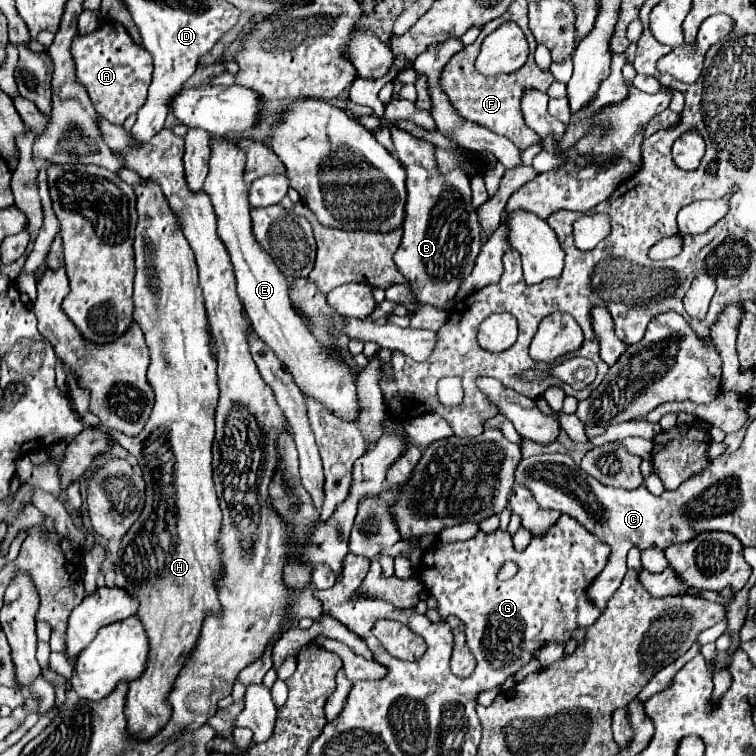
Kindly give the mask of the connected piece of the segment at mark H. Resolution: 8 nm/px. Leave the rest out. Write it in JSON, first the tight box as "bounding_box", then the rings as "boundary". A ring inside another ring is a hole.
{"bounding_box":[109,180,221,738],"boundary":[[[143,180],[143,184],[135,186],[135,194],[137,194],[137,212],[139,212],[139,224],[137,224],[137,230],[135,230],[135,266],[137,266],[137,274],[135,274],[135,294],[133,294],[133,302],[135,302],[135,324],[139,324],[139,328],[143,330],[143,336],[147,340],[147,346],[149,346],[149,352],[151,352],[151,364],[149,364],[149,370],[147,370],[147,382],[151,384],[153,392],[155,392],[155,404],[153,404],[153,410],[151,410],[151,416],[145,424],[145,428],[139,432],[139,436],[131,438],[131,436],[125,436],[121,434],[119,430],[109,430],[109,436],[111,440],[119,442],[127,452],[131,452],[143,466],[143,480],[147,484],[147,500],[145,500],[145,508],[139,516],[139,520],[129,528],[129,532],[123,536],[121,540],[121,548],[117,552],[117,558],[115,558],[115,572],[117,572],[117,578],[115,578],[115,586],[117,588],[123,588],[129,596],[135,596],[139,600],[139,608],[137,608],[137,616],[139,620],[143,622],[145,626],[145,632],[147,632],[147,638],[151,640],[151,646],[149,646],[149,660],[147,660],[147,668],[143,672],[143,676],[139,676],[139,680],[131,680],[129,684],[129,694],[127,694],[127,706],[125,706],[125,714],[127,714],[127,720],[129,720],[129,730],[133,736],[137,738],[151,738],[155,732],[159,732],[163,728],[163,724],[167,724],[167,718],[171,716],[171,708],[167,704],[167,694],[171,692],[171,686],[173,686],[173,680],[177,678],[179,670],[183,668],[183,662],[187,658],[187,654],[193,650],[197,638],[199,638],[199,632],[201,632],[201,624],[203,624],[203,618],[205,614],[211,610],[211,612],[219,612],[219,600],[217,600],[217,588],[215,588],[215,572],[219,572],[221,568],[221,562],[219,562],[219,546],[217,546],[217,540],[219,540],[219,528],[221,528],[221,508],[219,508],[219,500],[217,500],[217,494],[215,494],[215,486],[213,486],[213,470],[211,470],[211,442],[213,442],[213,434],[215,434],[215,424],[213,424],[213,416],[209,414],[211,412],[211,406],[217,402],[219,398],[219,386],[217,386],[217,364],[215,360],[211,358],[211,352],[209,352],[209,334],[207,334],[207,314],[205,314],[205,304],[203,304],[203,294],[201,294],[201,288],[199,288],[199,276],[197,276],[197,264],[195,264],[195,256],[181,232],[181,228],[177,226],[175,222],[175,216],[173,216],[173,210],[169,208],[169,202],[165,200],[161,188],[149,180]]]}

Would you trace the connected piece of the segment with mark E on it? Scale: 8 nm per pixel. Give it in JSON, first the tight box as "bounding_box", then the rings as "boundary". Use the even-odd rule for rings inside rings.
{"bounding_box":[205,136,361,422],"boundary":[[[211,136],[211,160],[209,160],[209,174],[205,180],[205,192],[211,198],[211,204],[215,208],[217,214],[217,234],[221,238],[221,242],[225,244],[229,256],[231,256],[231,264],[235,268],[235,278],[237,278],[237,294],[241,298],[243,310],[247,320],[251,322],[255,334],[275,352],[275,356],[285,364],[285,368],[289,370],[289,374],[293,376],[295,384],[311,398],[315,398],[319,404],[323,404],[323,408],[327,408],[327,412],[335,414],[341,420],[347,422],[357,422],[361,410],[357,404],[357,396],[355,396],[355,370],[349,364],[343,364],[339,360],[333,358],[333,354],[329,352],[327,346],[321,346],[319,340],[309,332],[309,328],[305,326],[305,322],[301,320],[301,316],[293,310],[291,298],[289,298],[289,282],[283,276],[283,272],[277,268],[277,264],[271,260],[271,256],[261,248],[261,244],[257,244],[253,230],[251,230],[251,216],[249,216],[249,204],[247,204],[247,184],[243,180],[243,172],[245,172],[245,150],[241,150],[237,146],[237,140],[233,136]]]}

